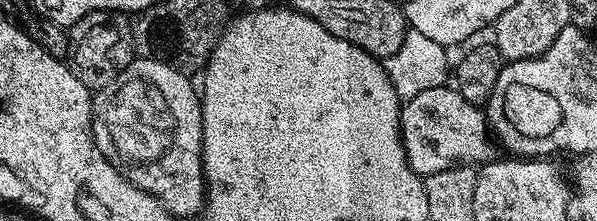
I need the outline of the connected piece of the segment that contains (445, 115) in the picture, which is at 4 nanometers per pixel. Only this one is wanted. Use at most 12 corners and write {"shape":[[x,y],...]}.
{"shape":[[453,86],[401,104],[422,178],[495,156],[486,113]]}

